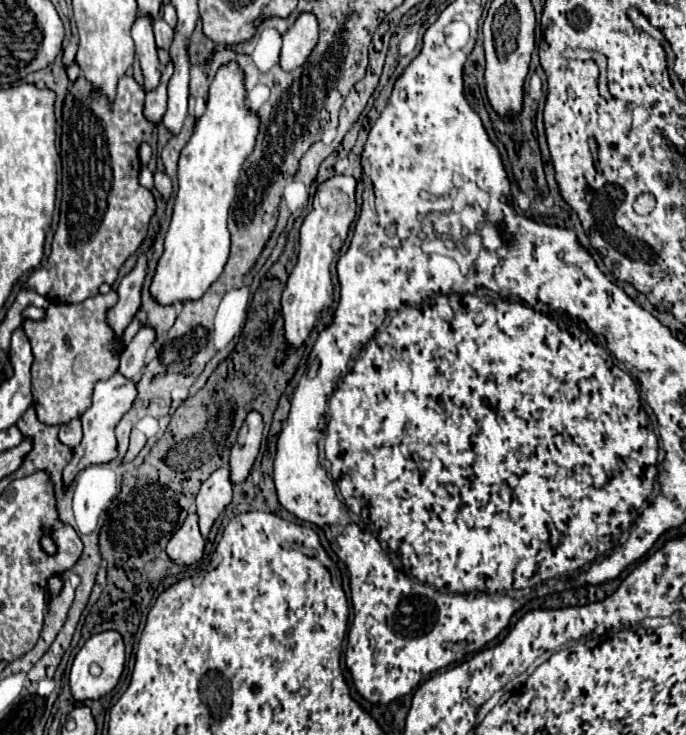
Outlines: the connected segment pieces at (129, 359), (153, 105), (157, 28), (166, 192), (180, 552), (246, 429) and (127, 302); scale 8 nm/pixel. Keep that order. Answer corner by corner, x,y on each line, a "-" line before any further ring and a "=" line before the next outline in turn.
142,326
134,336
134,340
126,346
124,354
120,356
118,372
122,376
128,376
128,380
132,380
134,384
138,384
142,376
142,368
146,366
146,352
152,346
152,342
154,342
154,330
148,326
=
169,60
161,74
160,86
154,88
152,92
146,92
146,104
144,104
144,116
150,122
160,122
162,114
167,108
167,84
174,72
172,61
=
160,18
154,20
154,34
156,34
156,46
162,50
168,50
174,40
174,30
=
156,172
156,174
154,174
154,186
156,186
156,190
158,190
164,198
171,196
172,182
170,182
170,178
168,178
166,172
=
190,514
186,522
180,526
180,530
170,538
166,552
170,560
174,560
180,566
196,564
204,554
204,538
198,530
198,518
196,514
=
250,412
238,432
238,440
230,452
230,480
232,484
242,484
250,474
250,468
260,452
262,442
262,416
258,412
=
146,254
138,258
138,264
130,274
126,274
118,284
118,302
108,310
108,326
112,328
114,336
120,338
126,326
132,322
136,312
140,310
140,290
146,274

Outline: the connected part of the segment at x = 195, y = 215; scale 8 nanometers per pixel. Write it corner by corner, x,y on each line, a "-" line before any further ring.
232,62
216,72
210,84
210,96
204,116
196,122
194,136
184,146
178,164
178,194
170,228
164,240
164,252
158,260
150,296
170,306
174,302
200,300
212,282
222,274
230,254
230,234
226,218
236,196
236,182
244,160
254,150
258,134
258,116
244,108
242,70

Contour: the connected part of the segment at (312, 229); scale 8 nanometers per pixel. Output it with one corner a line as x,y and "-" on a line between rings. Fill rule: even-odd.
334,176
318,186
318,192
312,202
310,214
304,218
300,228
300,254
298,262
288,278
288,284
282,292
282,316
284,316
284,338
290,352
296,352
318,324
318,318
324,310
328,310
334,302
332,296
332,278
330,264
334,258
334,250
342,248
348,238
350,224
356,216
356,200
354,200
356,180
350,176

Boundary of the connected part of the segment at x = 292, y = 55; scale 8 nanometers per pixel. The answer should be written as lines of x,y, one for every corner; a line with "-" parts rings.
300,14
294,26
282,36
282,52
280,52
280,68
290,72
292,68
300,68
304,60
308,60
312,48
318,40
318,22
314,14

